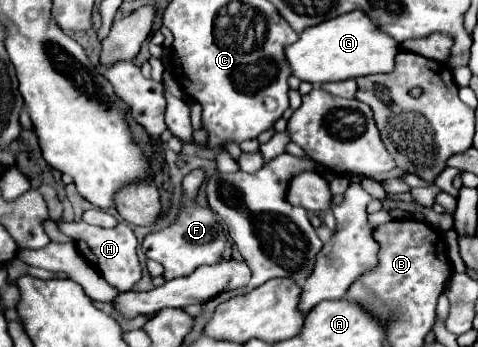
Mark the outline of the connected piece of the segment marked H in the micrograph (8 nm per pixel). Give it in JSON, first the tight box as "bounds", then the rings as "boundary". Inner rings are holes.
{"bounds":[57,222,141,288],"boundary":[[[57,222],[59,232],[63,232],[65,236],[77,240],[75,246],[79,250],[79,254],[101,272],[101,276],[115,288],[131,288],[139,278],[141,278],[141,266],[139,266],[139,258],[137,258],[137,240],[133,230],[121,222],[115,228],[99,228],[99,226],[91,226],[87,222]]]}

